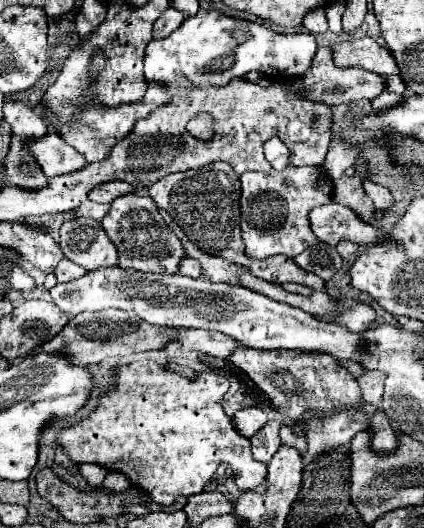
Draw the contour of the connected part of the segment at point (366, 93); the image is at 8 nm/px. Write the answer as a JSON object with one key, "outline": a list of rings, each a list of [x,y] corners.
{"outline":[[[319,47],[311,69],[305,75],[293,79],[291,83],[295,85],[297,91],[301,91],[303,83],[305,83],[307,97],[313,101],[325,101],[327,105],[339,105],[339,103],[357,101],[357,99],[373,99],[373,97],[381,95],[385,89],[385,77],[383,75],[373,75],[369,71],[363,71],[361,67],[353,67],[353,69],[351,67],[349,69],[335,67],[333,52],[329,47]]]}

